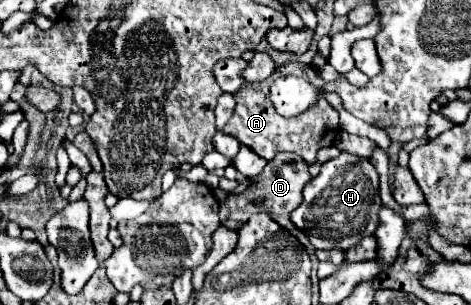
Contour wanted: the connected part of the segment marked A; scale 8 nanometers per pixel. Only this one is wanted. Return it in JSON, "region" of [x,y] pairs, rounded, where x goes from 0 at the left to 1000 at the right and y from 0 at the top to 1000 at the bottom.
{"region":[[[609,207],[592,226],[584,226],[571,259],[541,272],[541,279],[524,279],[520,292],[499,305],[499,331],[503,331],[499,370],[486,390],[486,403],[473,416],[473,430],[499,443],[512,469],[520,469],[529,489],[537,489],[546,508],[554,508],[567,528],[580,521],[592,495],[622,495],[622,502],[639,508],[643,528],[665,534],[673,521],[673,489],[703,475],[711,462],[711,443],[720,436],[720,377],[694,331],[673,331],[660,357],[652,357],[648,370],[639,370],[631,384],[597,384],[584,364],[580,338],[571,331],[571,266],[584,266],[584,259],[609,252],[609,246],[643,252],[673,292],[686,292],[686,279],[690,279],[690,266],[682,252],[673,252],[673,239],[660,213]]]}

